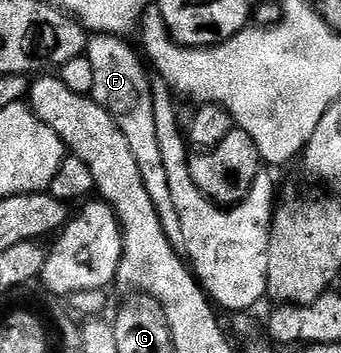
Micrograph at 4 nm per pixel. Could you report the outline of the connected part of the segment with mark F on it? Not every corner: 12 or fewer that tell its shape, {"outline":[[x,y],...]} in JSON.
{"outline":[[96,33],[90,96],[130,143],[176,252],[186,250],[156,137],[144,59]]}

